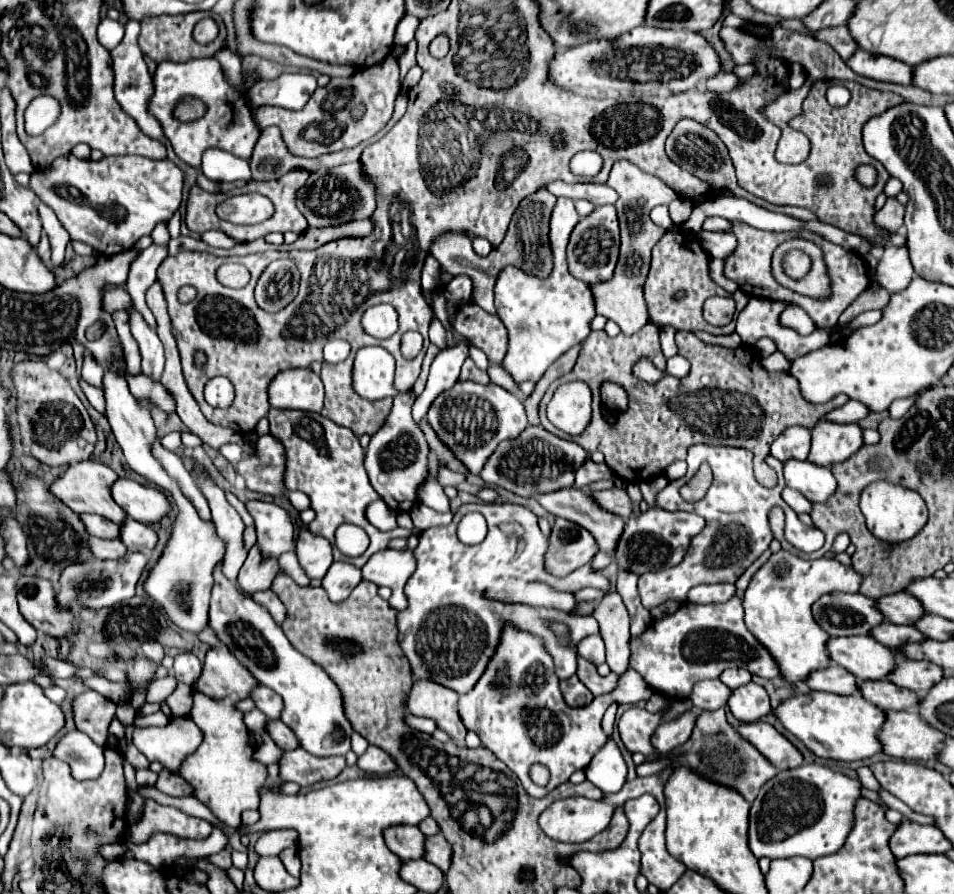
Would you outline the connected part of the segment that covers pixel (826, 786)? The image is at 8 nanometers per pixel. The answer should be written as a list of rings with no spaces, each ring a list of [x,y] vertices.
[[[801,765],[795,769],[779,771],[775,779],[769,779],[761,787],[757,799],[751,805],[749,849],[753,851],[755,857],[769,857],[769,859],[795,857],[795,855],[817,859],[823,855],[837,853],[843,847],[853,825],[853,805],[855,805],[855,799],[859,797],[859,785],[861,783],[857,779],[849,779],[843,773],[831,771],[821,765]]]

